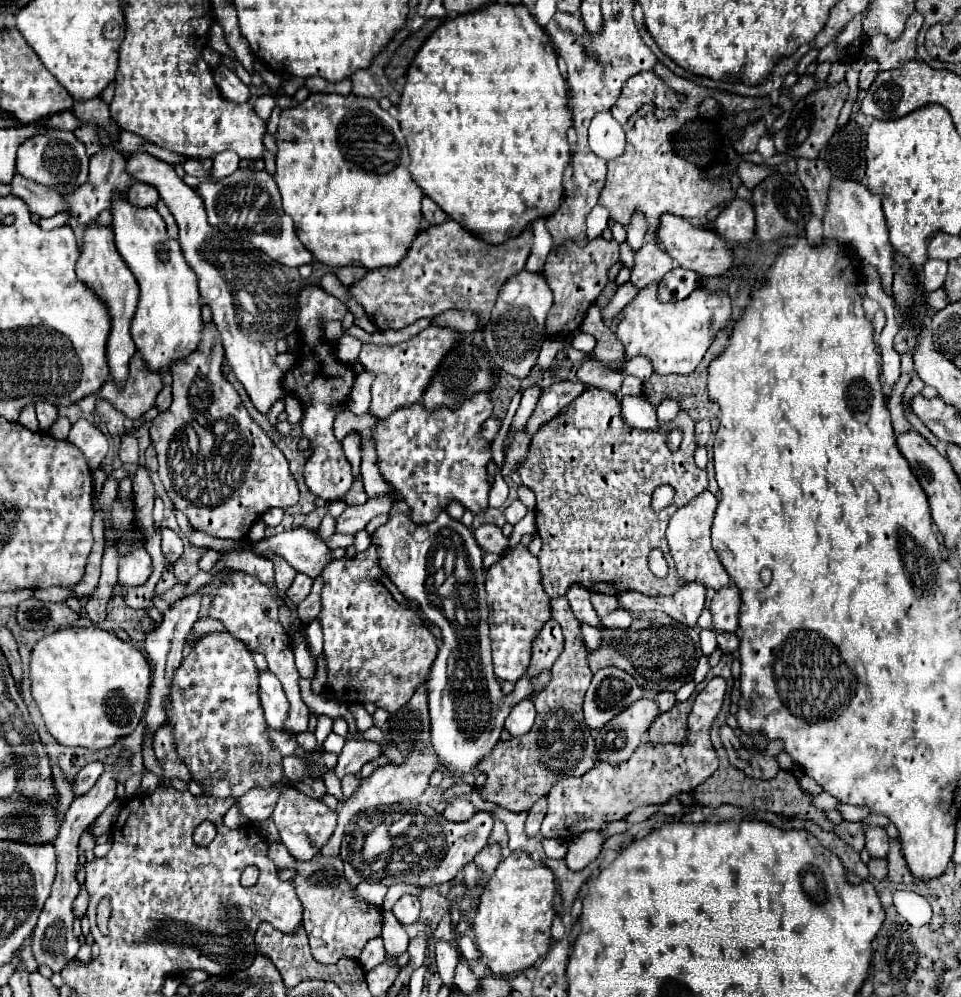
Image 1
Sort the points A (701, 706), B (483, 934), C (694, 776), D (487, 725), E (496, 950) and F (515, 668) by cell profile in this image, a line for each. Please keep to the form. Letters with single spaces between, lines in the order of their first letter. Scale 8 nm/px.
A C
B E
D
F

